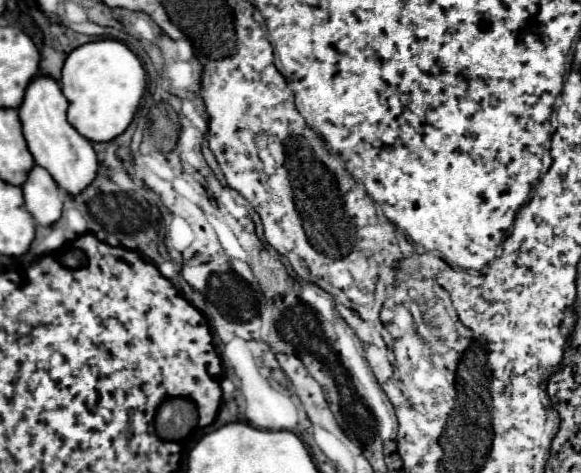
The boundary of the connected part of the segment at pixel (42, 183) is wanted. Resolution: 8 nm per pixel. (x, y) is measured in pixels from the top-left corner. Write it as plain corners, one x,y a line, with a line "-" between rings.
34,166
22,186
24,206
40,226
50,226
60,218
62,198
54,178
42,168

